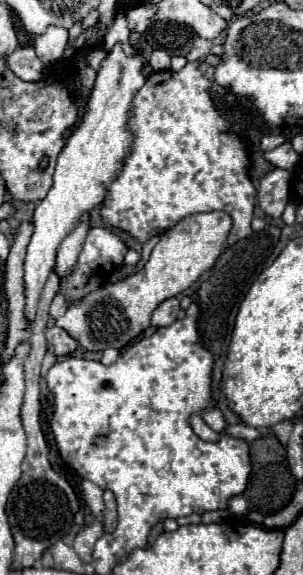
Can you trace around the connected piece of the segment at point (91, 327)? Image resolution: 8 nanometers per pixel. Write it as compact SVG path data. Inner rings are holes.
M209 211L183 217L175 227L167 229L161 235L161 241L155 245L147 265L140 272L119 283L105 283L95 293L89 293L83 301L71 305L67 313L55 323L69 331L83 349L105 351L105 347L127 347L149 327L151 313L161 301L183 293L215 265L225 247L231 227L233 221L225 211Z

